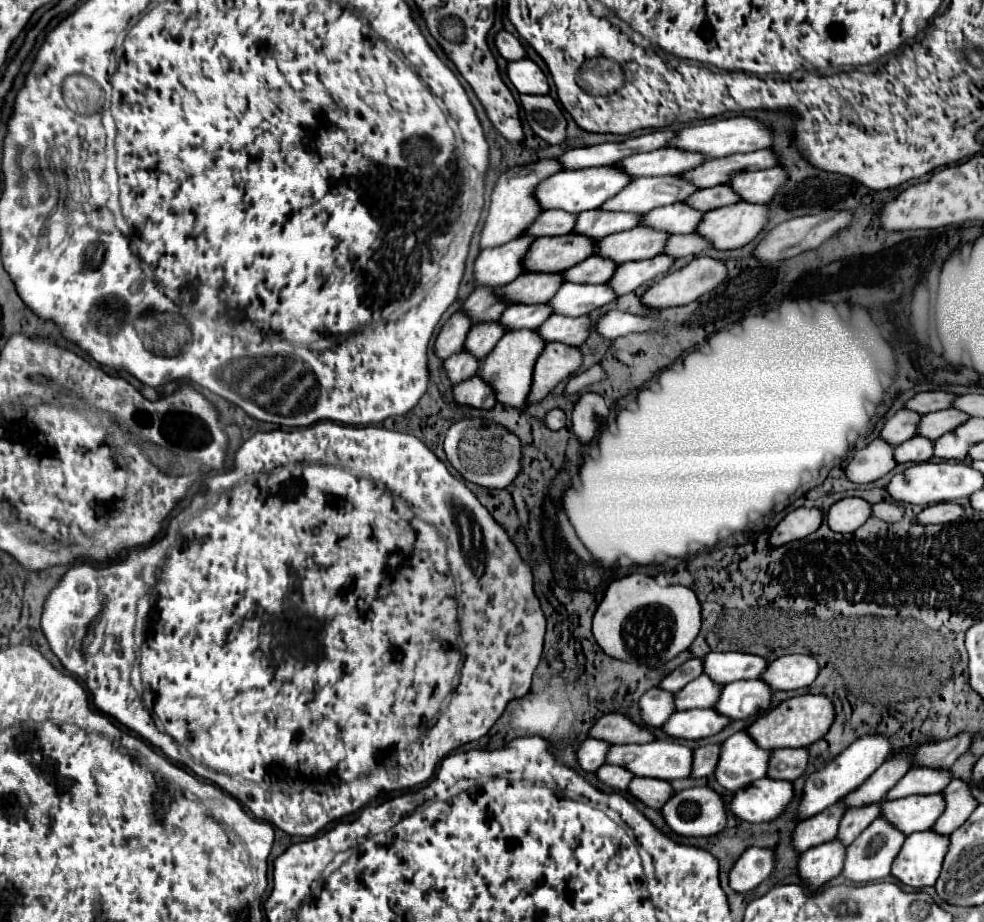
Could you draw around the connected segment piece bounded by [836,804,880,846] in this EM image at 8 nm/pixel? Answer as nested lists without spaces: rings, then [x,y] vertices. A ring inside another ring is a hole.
[[[870,804],[858,810],[848,810],[844,814],[844,818],[840,820],[840,830],[836,834],[836,838],[840,842],[844,842],[844,846],[850,846],[854,842],[856,836],[862,834],[862,830],[866,830],[870,826],[870,822],[874,822],[878,818],[880,812],[880,804]]]

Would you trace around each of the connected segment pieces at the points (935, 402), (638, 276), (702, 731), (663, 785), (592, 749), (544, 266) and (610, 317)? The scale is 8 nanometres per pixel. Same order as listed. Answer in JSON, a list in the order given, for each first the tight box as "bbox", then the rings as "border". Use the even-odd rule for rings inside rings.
[{"bbox":[904,392,956,416],"border":[[[920,392],[912,400],[908,400],[904,404],[904,408],[914,410],[920,416],[924,416],[924,414],[930,414],[930,412],[938,412],[938,410],[950,408],[954,398],[956,396],[954,394],[948,394],[948,392]]]},{"bbox":[606,254,674,296],"border":[[[664,254],[638,262],[624,262],[618,266],[616,274],[612,274],[612,278],[606,284],[612,286],[616,296],[622,296],[634,292],[638,286],[646,286],[648,282],[660,280],[670,270],[672,264],[674,258],[668,258]]]},{"bbox":[662,710,730,740],"border":[[[684,710],[674,712],[672,718],[664,722],[662,732],[678,740],[700,740],[718,734],[726,724],[730,724],[730,720],[714,710]]]},{"bbox":[628,778,672,808],"border":[[[632,778],[628,784],[628,792],[644,802],[650,808],[662,808],[664,802],[672,796],[672,786],[664,780],[654,780],[654,778]]]},{"bbox":[576,738,610,772],"border":[[[592,738],[584,740],[578,746],[578,752],[576,752],[578,766],[584,772],[596,772],[604,764],[604,758],[606,758],[608,748],[610,748],[608,742],[600,742],[600,740],[592,740]]]},{"bbox":[524,234,596,272],"border":[[[564,234],[564,236],[552,236],[552,238],[536,238],[528,250],[528,258],[524,258],[524,272],[562,272],[584,258],[594,254],[596,242],[582,238],[578,234]]]},{"bbox":[594,310,658,340],"border":[[[608,310],[594,326],[594,330],[604,338],[604,340],[616,340],[620,336],[626,336],[630,332],[642,332],[656,328],[658,322],[648,320],[648,318],[638,318],[620,310]]]}]

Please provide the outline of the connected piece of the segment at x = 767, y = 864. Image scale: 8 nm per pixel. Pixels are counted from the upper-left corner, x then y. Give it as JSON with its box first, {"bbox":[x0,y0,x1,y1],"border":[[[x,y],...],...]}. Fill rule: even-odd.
{"bbox":[728,848,774,894],"border":[[[748,848],[734,864],[728,876],[728,884],[734,892],[742,894],[756,888],[774,868],[774,852],[766,848]]]}

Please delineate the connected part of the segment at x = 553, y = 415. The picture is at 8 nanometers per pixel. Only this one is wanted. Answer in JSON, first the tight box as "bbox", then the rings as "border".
{"bbox":[544,410,566,430],"border":[[[550,410],[544,418],[544,424],[550,428],[550,430],[560,430],[566,426],[566,414],[562,410]]]}

